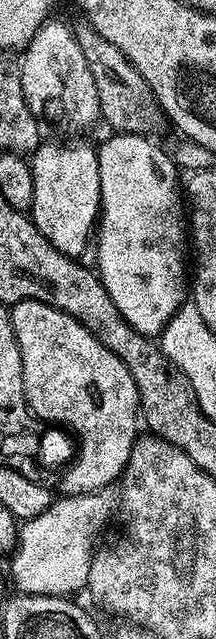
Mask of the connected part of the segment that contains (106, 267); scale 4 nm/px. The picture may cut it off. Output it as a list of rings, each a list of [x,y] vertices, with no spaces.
[[[120,133],[111,134],[102,145],[99,144],[98,166],[100,167],[101,207],[99,209],[99,220],[96,227],[97,259],[96,271],[102,281],[102,285],[112,297],[113,303],[123,315],[123,319],[135,330],[144,336],[154,337],[161,334],[168,319],[175,314],[179,307],[185,304],[188,295],[188,265],[184,263],[184,255],[188,253],[188,231],[186,228],[186,217],[182,204],[180,192],[180,181],[178,185],[178,167],[173,158],[166,154],[151,141],[145,134]]]

